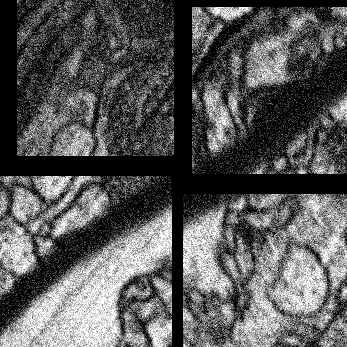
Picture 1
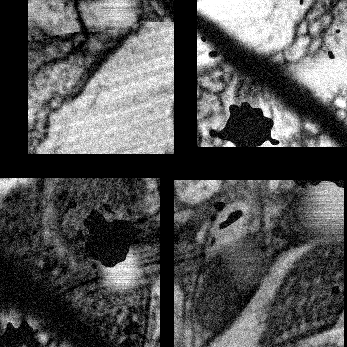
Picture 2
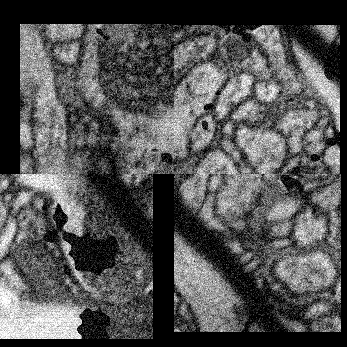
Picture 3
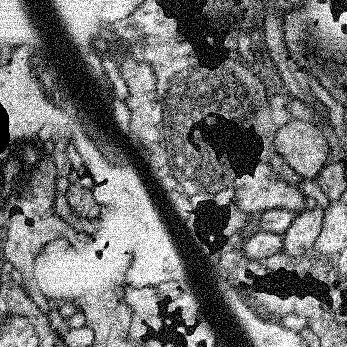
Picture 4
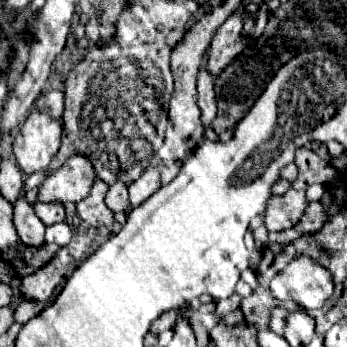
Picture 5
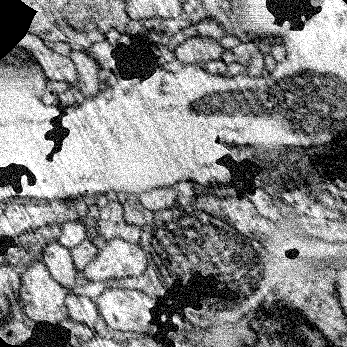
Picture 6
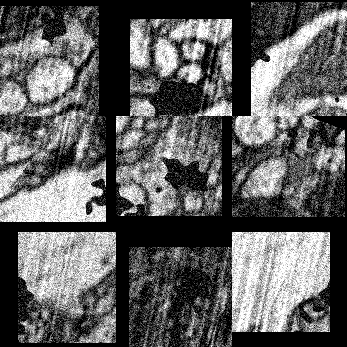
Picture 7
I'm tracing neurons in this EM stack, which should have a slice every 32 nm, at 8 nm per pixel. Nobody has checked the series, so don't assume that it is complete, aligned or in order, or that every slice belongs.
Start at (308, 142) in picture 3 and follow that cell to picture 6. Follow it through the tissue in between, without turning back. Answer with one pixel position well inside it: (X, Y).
(134, 214)

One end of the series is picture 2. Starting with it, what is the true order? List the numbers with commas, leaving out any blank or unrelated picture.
2, 7, 1, 4, 6, 5, 3

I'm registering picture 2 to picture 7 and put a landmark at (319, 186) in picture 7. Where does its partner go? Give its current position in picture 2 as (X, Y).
(284, 209)

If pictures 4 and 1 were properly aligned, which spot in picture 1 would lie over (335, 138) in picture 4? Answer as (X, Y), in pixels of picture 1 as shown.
(42, 144)

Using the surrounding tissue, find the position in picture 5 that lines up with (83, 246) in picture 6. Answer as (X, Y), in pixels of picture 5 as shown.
(58, 218)

